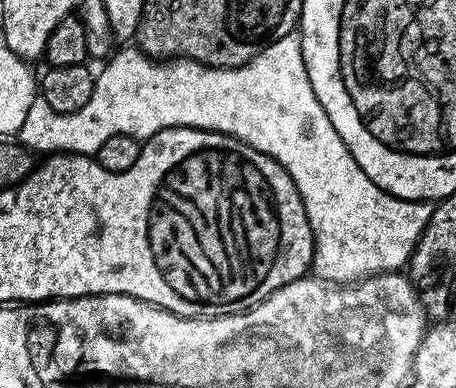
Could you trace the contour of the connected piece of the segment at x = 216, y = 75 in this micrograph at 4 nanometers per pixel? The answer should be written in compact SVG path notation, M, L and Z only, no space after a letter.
M300 31L288 32L283 38L271 42L262 52L255 54L251 58L251 62L247 62L238 68L210 68L200 64L197 60L186 60L184 58L161 58L156 60L146 55L140 47L125 46L122 48L125 48L122 52L121 49L114 51L111 59L102 67L106 68L99 72L99 78L95 79L95 90L91 94L91 102L87 102L87 106L83 106L74 112L56 112L51 110L51 106L47 106L45 100L38 98L31 106L31 110L27 110L27 118L23 118L23 126L19 133L20 143L37 154L60 154L63 152L95 154L99 150L99 146L103 146L103 142L107 142L107 138L111 138L115 134L148 138L157 132L163 131L164 128L201 128L205 132L221 132L224 136L234 136L236 140L250 144L255 150L270 156L293 179L293 185L296 186L297 192L301 196L305 213L309 219L309 225L313 231L311 272L316 279L328 280L330 284L352 284L359 280L366 280L368 276L377 276L380 272L401 272L408 265L409 258L413 255L415 246L431 218L434 205L424 200L404 200L398 196L393 196L390 192L384 192L375 182L371 182L371 178L367 178L367 174L361 169L359 162L355 162L351 150L347 150L343 138L339 138L335 126L331 126L331 118L327 118L323 106L317 101L315 94L311 90L311 82L307 78L307 70L303 62Z

